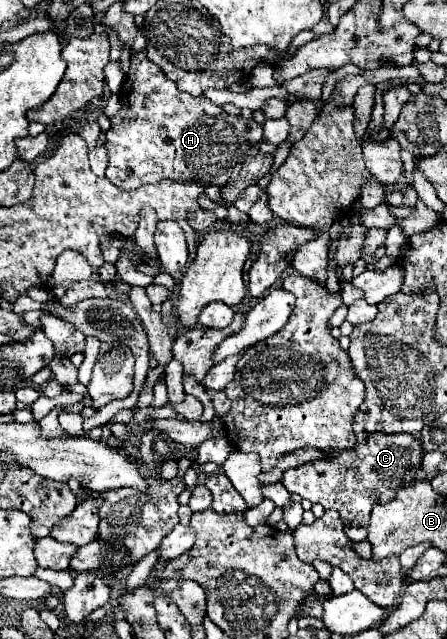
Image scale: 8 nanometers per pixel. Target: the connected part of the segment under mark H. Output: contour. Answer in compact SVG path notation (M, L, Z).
M146 54L132 56L130 72L120 90L122 108L114 116L110 134L106 132L106 148L108 148L108 168L106 178L118 188L136 190L144 184L154 184L160 180L182 180L196 182L202 186L214 184L224 186L238 164L242 154L248 154L262 140L262 126L254 120L244 120L242 116L226 114L220 106L212 104L204 96L192 98L190 94L182 94L170 80L164 78L162 70L152 64Z

